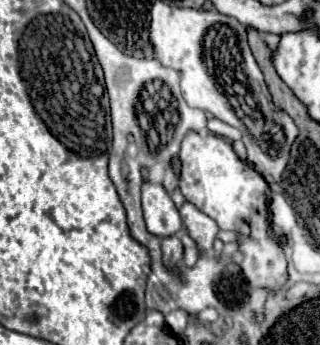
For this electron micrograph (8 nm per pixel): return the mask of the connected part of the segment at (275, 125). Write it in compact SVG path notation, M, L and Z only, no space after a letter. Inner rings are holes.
M156 1L152 7L150 43L156 49L156 59L180 73L180 87L186 103L210 111L214 117L238 127L248 151L246 161L258 173L280 179L298 129L294 121L268 99L264 75L248 47L246 27L234 17L214 9L170 7L164 1Z

